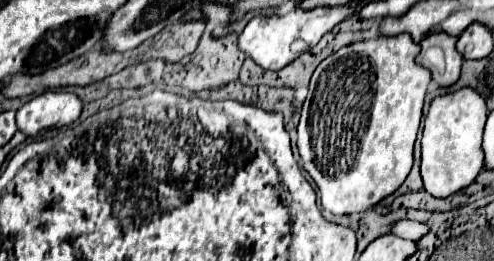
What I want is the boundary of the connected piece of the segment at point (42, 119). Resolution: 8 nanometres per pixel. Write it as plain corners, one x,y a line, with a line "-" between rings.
43,92
17,110
17,128
25,136
39,136
41,130
73,124
81,116
81,100
71,92

